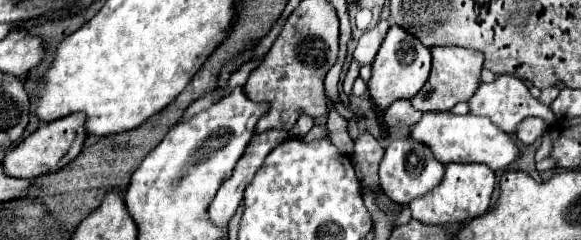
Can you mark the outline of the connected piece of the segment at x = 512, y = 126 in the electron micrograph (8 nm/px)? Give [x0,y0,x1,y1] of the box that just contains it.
[468,75,554,135]

